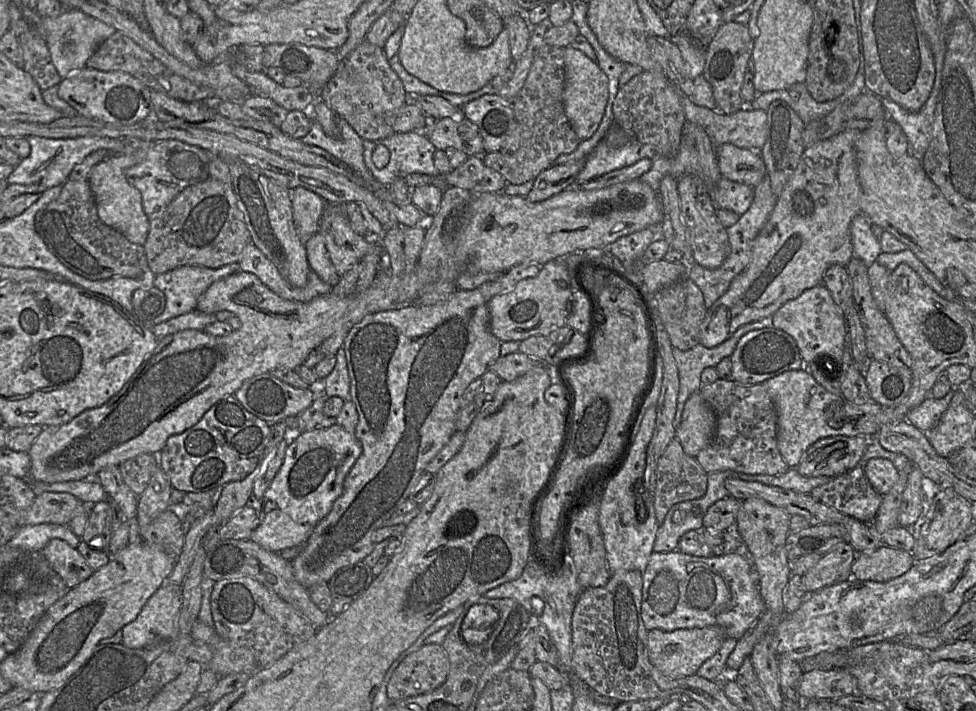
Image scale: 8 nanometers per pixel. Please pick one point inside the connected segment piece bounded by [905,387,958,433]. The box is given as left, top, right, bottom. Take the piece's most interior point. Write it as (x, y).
(925, 416)

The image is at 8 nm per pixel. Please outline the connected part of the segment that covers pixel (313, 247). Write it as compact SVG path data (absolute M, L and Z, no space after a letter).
M317 231L304 244L304 247L310 269L325 283L332 287L335 286L339 282L340 276L330 260L323 235Z

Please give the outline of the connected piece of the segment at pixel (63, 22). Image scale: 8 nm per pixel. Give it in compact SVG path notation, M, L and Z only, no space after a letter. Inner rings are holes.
M75 8L64 9L57 17L41 17L41 22L52 62L62 78L84 68L97 47L117 31L114 27Z

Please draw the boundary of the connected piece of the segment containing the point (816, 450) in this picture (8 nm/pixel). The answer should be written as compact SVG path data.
M831 436L817 440L796 467L805 477L834 478L856 467L866 448L864 436Z

